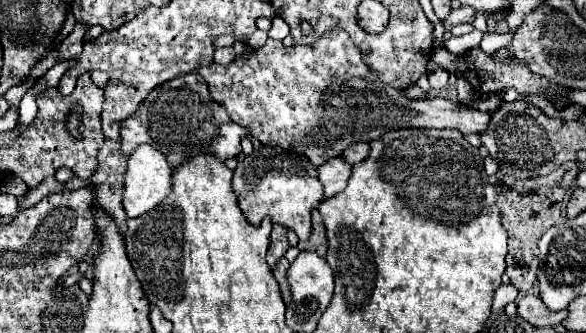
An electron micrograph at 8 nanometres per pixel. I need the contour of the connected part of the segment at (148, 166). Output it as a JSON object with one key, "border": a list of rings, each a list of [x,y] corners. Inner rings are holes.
{"border":[[[138,145],[128,159],[124,181],[122,181],[122,187],[124,187],[122,207],[124,207],[126,215],[140,217],[140,215],[148,213],[150,209],[154,209],[158,203],[162,203],[166,199],[168,191],[172,189],[170,179],[172,179],[172,167],[168,165],[166,157],[148,145]]]}

